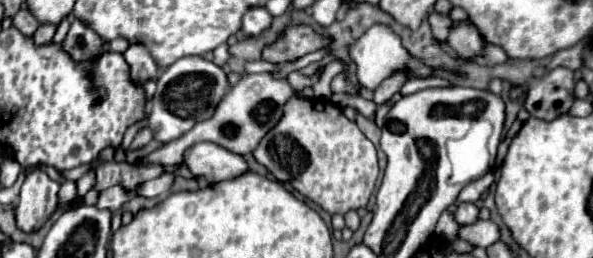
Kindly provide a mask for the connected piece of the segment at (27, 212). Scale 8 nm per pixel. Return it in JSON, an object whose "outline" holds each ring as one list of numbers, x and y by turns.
{"outline":[[43,170,29,172,19,194,17,226,25,232,41,228,57,210,57,192,59,182,51,180]]}

